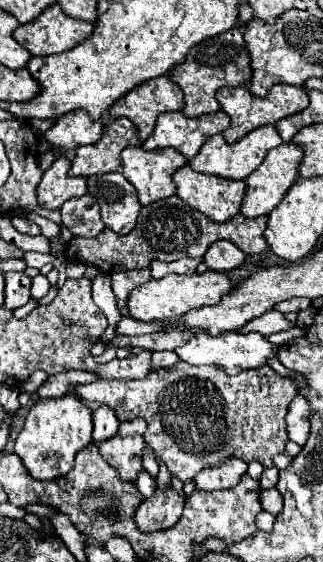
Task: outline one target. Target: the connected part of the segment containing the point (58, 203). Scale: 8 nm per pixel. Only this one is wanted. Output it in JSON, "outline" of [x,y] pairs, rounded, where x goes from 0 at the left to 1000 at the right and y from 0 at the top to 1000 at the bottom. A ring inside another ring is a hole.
{"outline":[[[189,274],[164,288],[164,295],[146,306],[133,306],[133,317],[115,335],[115,352],[127,359],[127,370],[183,374],[214,352],[238,352],[269,342],[269,320],[220,317],[207,310],[214,299],[220,299],[214,281]]]}

